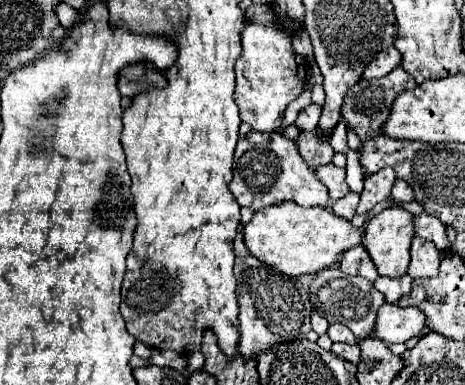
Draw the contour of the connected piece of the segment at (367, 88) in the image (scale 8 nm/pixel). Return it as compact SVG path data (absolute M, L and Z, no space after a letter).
M401 66L391 70L387 76L383 76L381 80L359 80L345 96L345 102L343 102L343 108L341 108L341 114L347 122L349 128L353 128L361 140L367 140L367 138L373 138L373 136L379 136L381 134L381 126L383 122L387 120L389 116L389 110L391 110L391 104L395 100L395 96L403 90L413 90L415 88L415 78L405 72Z

